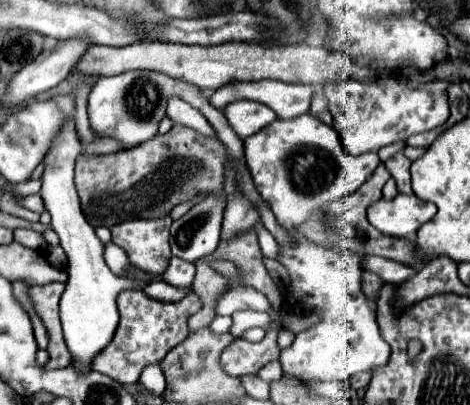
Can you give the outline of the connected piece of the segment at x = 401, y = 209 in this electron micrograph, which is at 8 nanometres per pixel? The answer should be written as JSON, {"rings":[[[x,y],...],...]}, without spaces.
{"rings":[[[398,193],[394,199],[378,199],[368,207],[368,221],[392,237],[404,237],[416,233],[420,225],[436,215],[432,203],[420,201],[416,195]]]}

